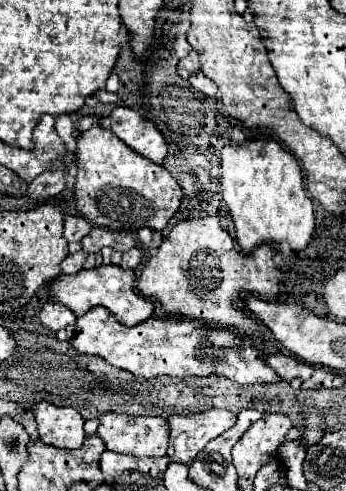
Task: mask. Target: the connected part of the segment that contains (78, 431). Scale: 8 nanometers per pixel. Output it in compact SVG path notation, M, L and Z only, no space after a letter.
M39 401L31 411L37 419L43 443L65 449L79 449L83 445L85 419L73 407L55 407L47 401Z

